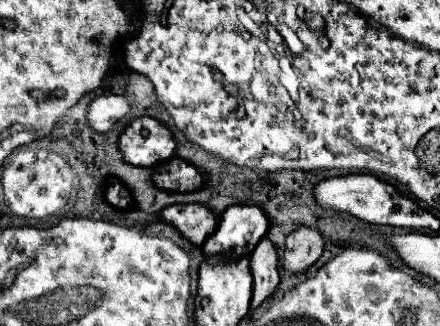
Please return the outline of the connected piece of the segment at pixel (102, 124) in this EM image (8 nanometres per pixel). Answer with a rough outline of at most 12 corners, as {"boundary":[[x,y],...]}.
{"boundary":[[124,95],[88,103],[88,125],[106,133],[130,105]]}

